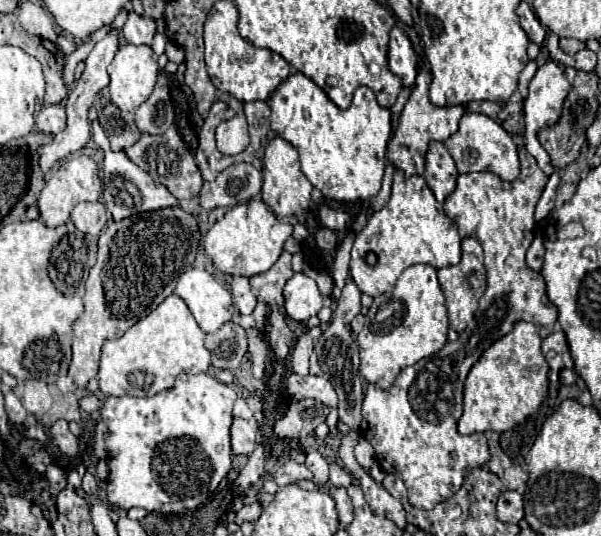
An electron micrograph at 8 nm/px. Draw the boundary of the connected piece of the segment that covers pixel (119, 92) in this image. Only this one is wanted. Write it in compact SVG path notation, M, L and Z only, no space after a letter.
M121 45L115 53L113 63L109 65L109 93L111 93L111 103L115 103L121 111L129 111L133 113L153 91L155 81L159 75L159 67L157 67L157 55L153 53L151 47L147 45Z

